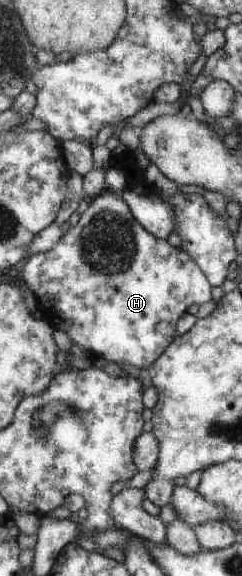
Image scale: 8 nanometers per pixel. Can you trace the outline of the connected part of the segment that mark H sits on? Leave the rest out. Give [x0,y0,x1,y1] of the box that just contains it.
[21,189,211,371]

